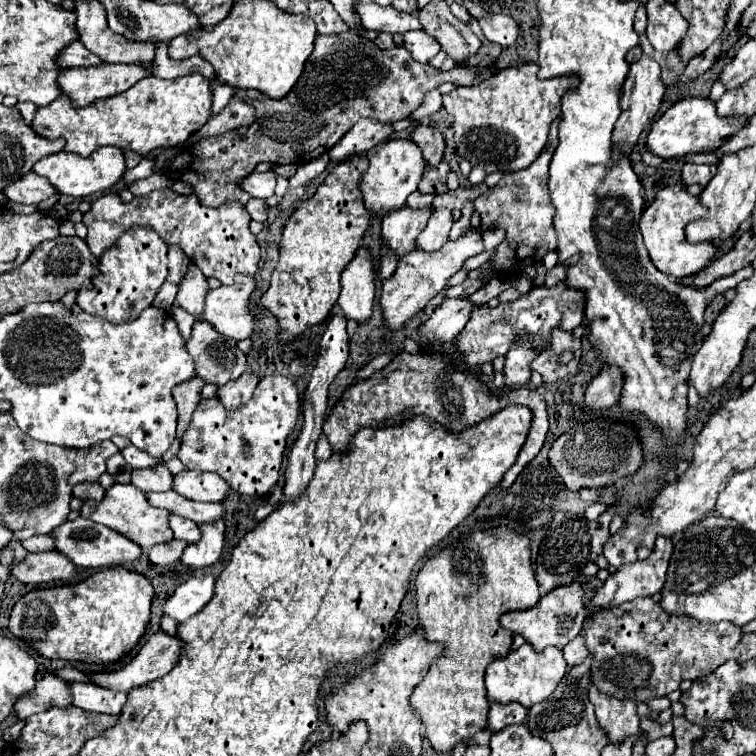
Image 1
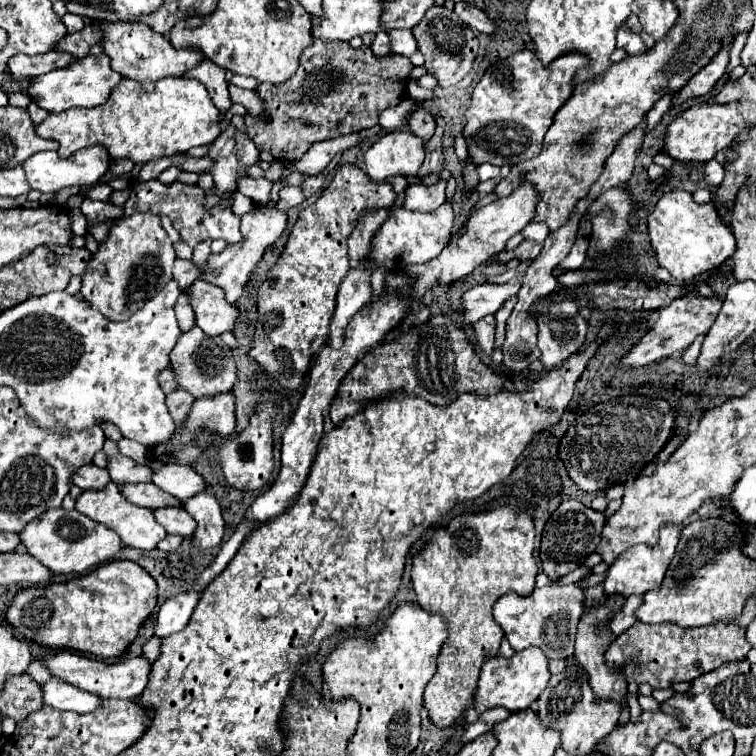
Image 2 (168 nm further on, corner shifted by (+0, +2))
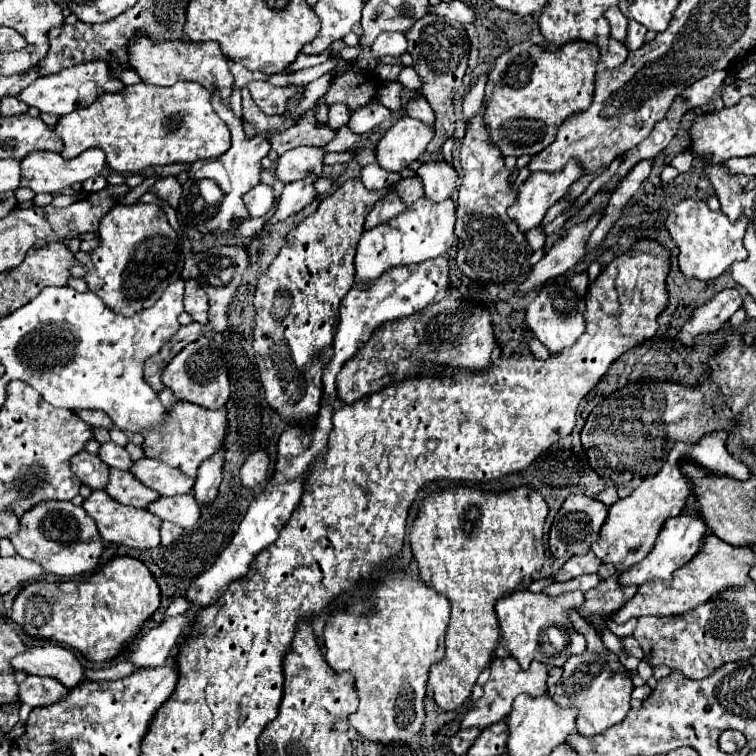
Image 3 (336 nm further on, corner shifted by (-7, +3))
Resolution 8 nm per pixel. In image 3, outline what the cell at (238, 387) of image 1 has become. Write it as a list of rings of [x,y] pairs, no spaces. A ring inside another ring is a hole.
[[[189,401],[177,403],[173,409],[169,409],[169,425],[161,429],[161,433],[143,433],[143,451],[147,457],[159,459],[171,467],[181,469],[183,473],[189,473],[189,477],[197,477],[199,465],[215,455],[229,433],[229,419],[227,409],[205,409],[201,405],[193,405]]]

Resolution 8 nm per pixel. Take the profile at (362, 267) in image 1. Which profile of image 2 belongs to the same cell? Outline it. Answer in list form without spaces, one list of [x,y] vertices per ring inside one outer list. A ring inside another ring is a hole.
[[[376,208],[360,218],[360,222],[356,224],[356,228],[352,230],[352,234],[348,238],[348,256],[350,256],[352,266],[358,266],[366,260],[366,256],[372,248],[374,232],[382,226],[382,222],[388,216],[390,216],[390,208]]]

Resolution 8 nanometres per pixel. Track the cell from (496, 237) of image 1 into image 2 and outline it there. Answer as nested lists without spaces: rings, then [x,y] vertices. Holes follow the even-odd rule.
[[[534,222],[528,224],[521,232],[525,239],[540,243],[544,243],[549,233],[550,231],[546,224],[534,224]]]

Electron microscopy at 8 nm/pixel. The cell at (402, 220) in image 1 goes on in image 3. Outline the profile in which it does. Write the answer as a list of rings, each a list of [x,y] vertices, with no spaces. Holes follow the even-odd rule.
[[[441,161],[441,163],[423,163],[417,169],[417,175],[423,181],[425,197],[429,201],[441,203],[441,201],[451,197],[451,193],[455,189],[457,173],[449,163],[445,163],[445,161]]]

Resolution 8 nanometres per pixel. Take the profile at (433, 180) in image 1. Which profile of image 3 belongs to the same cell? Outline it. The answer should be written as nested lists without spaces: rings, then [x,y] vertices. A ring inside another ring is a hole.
[[[429,13],[421,21],[415,21],[413,29],[405,33],[409,39],[409,55],[413,57],[413,69],[421,75],[423,79],[423,95],[429,101],[429,105],[435,111],[435,137],[429,143],[427,151],[433,155],[437,153],[443,143],[453,137],[455,131],[455,113],[453,113],[453,95],[461,87],[467,61],[469,61],[469,49],[471,41],[467,37],[465,27],[459,21],[449,21],[441,15]]]

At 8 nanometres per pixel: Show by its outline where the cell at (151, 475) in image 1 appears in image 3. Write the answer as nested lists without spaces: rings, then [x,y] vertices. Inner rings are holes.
[[[105,443],[101,445],[101,451],[99,451],[99,457],[109,465],[109,467],[115,467],[115,469],[121,469],[121,471],[131,471],[133,467],[133,461],[129,457],[129,453],[115,445],[115,443]]]

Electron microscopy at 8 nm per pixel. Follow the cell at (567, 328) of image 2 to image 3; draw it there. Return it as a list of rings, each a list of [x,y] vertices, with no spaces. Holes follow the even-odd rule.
[[[587,273],[563,275],[549,281],[541,293],[527,305],[525,323],[535,333],[535,337],[549,349],[551,355],[559,355],[565,347],[571,347],[585,333],[585,293],[587,293]]]

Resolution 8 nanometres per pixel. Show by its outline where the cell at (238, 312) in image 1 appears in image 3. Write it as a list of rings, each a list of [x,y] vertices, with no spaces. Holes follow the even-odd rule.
[[[197,281],[185,283],[185,311],[201,325],[209,321],[209,297]]]

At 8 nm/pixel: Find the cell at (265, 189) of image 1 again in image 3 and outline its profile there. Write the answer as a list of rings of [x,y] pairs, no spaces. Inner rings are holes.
[[[265,183],[261,185],[255,185],[247,195],[245,195],[245,207],[249,211],[251,217],[263,217],[271,211],[275,203],[275,195],[273,195],[273,189]]]

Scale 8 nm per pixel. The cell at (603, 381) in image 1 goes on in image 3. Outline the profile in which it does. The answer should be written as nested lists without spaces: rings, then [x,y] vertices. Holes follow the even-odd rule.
[[[723,289],[707,303],[693,309],[691,317],[681,325],[677,333],[677,343],[681,347],[691,347],[695,337],[719,331],[729,317],[741,307],[741,295],[737,289]]]

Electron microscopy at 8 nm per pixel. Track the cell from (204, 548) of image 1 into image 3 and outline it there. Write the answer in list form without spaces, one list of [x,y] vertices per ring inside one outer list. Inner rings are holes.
[[[223,449],[217,451],[209,461],[203,461],[195,479],[193,495],[199,505],[211,505],[219,495],[221,483],[221,467],[223,467]]]

